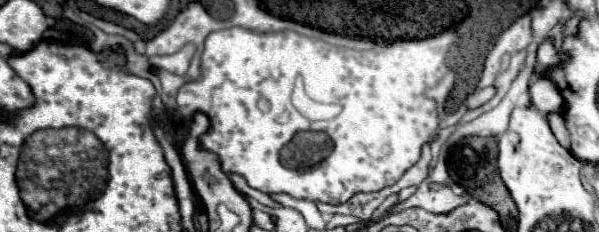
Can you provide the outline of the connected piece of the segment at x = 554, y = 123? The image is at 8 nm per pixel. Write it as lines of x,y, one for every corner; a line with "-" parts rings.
547,113
547,121
549,121
551,131
553,131
553,135
557,137
557,141
559,141
565,149
569,149
571,143
569,143
569,133
567,133
567,129
565,129
563,115
561,115
561,113

